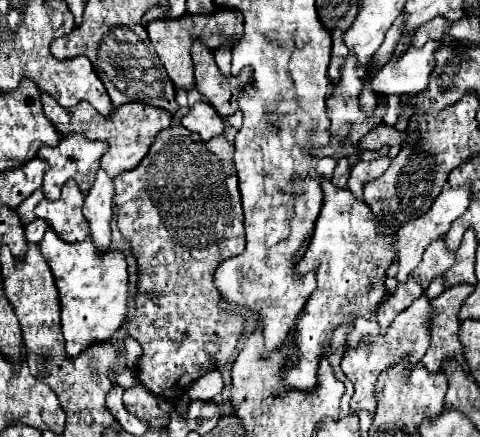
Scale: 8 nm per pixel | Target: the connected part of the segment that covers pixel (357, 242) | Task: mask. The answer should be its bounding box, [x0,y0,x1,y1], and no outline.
[282,180,394,392]

